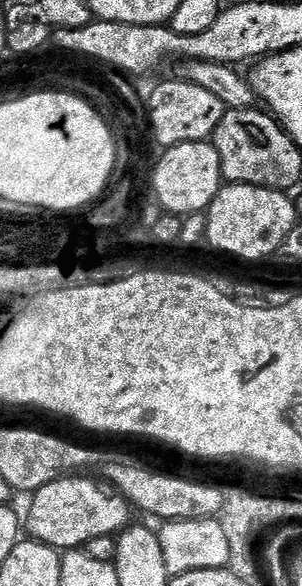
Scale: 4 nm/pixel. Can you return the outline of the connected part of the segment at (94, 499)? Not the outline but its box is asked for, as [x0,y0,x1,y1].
[24,477,132,553]

